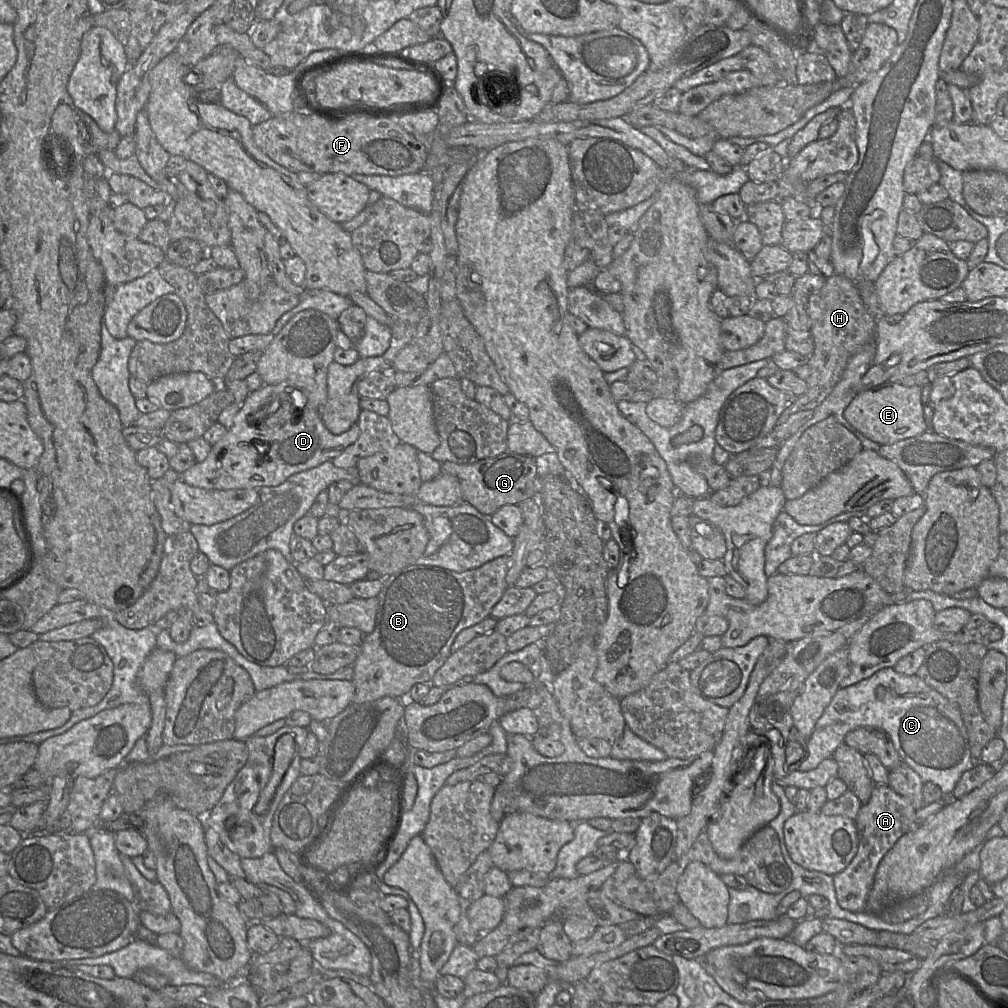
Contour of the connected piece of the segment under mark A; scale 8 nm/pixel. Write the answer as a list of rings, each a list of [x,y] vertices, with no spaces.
[[[875,784],[869,800],[862,804],[854,819],[858,835],[857,853],[850,864],[833,876],[838,904],[854,913],[864,912],[877,867],[884,855],[895,843],[913,829],[916,809],[905,797],[897,794],[889,785]]]

